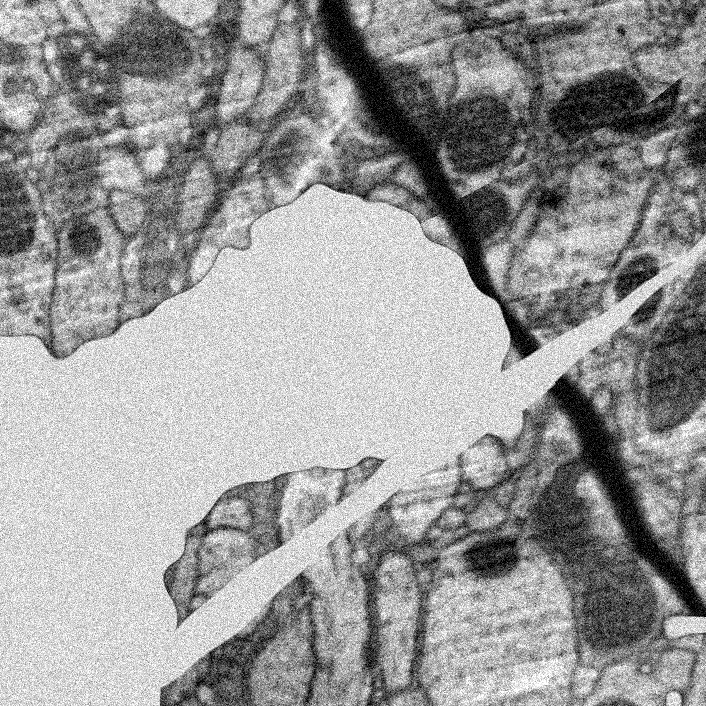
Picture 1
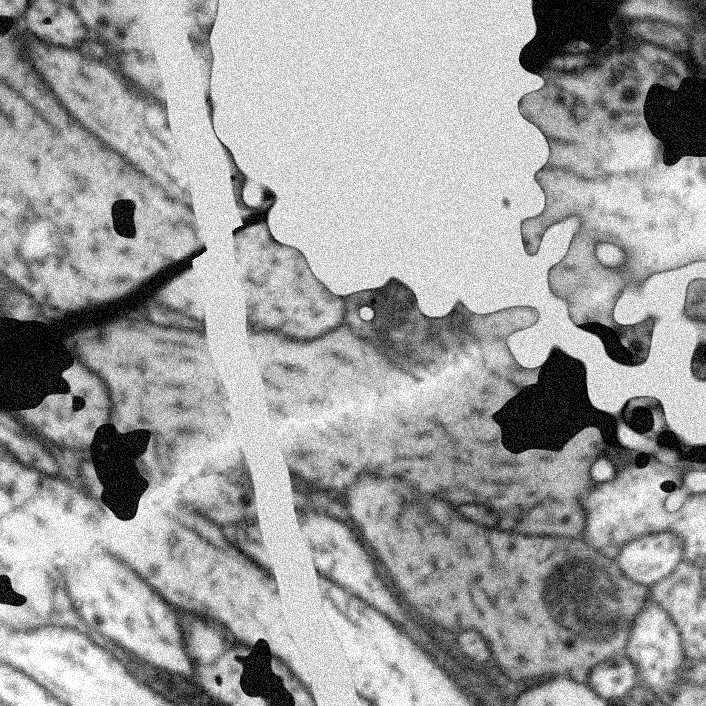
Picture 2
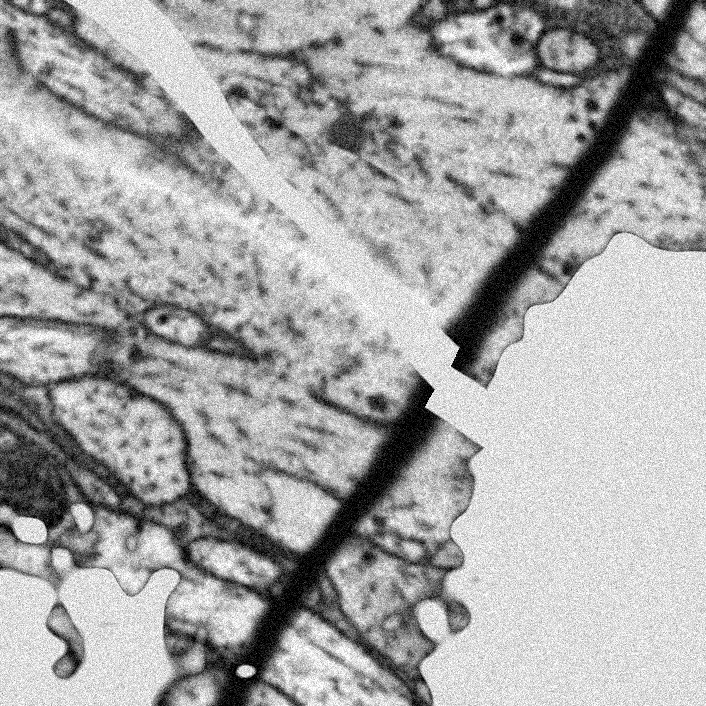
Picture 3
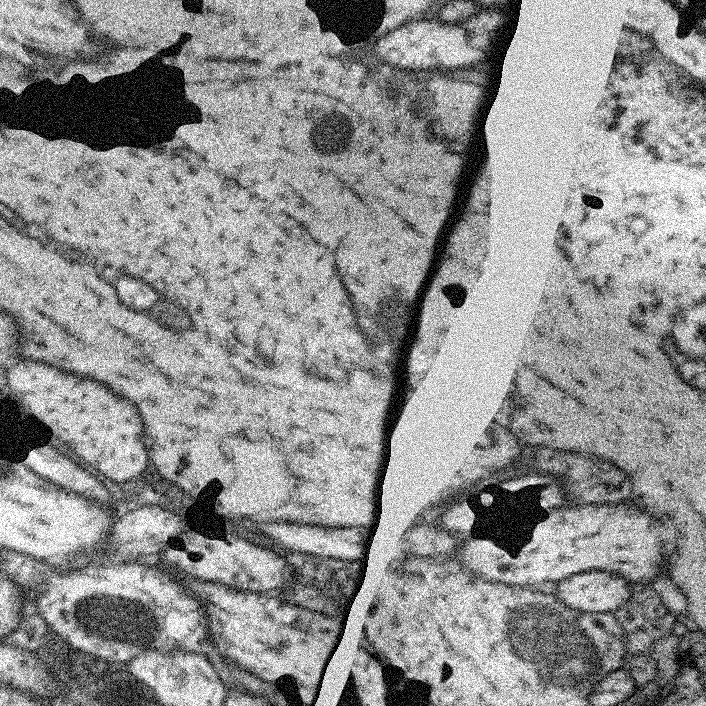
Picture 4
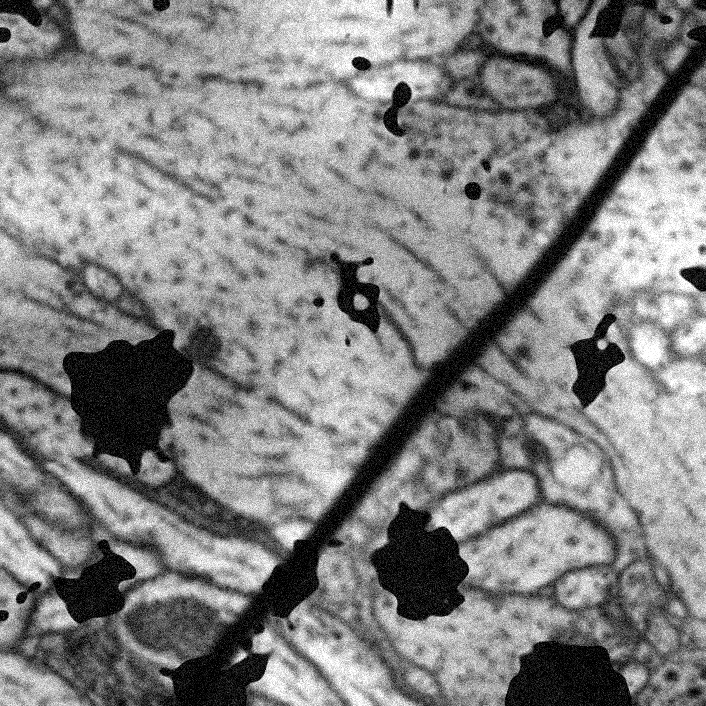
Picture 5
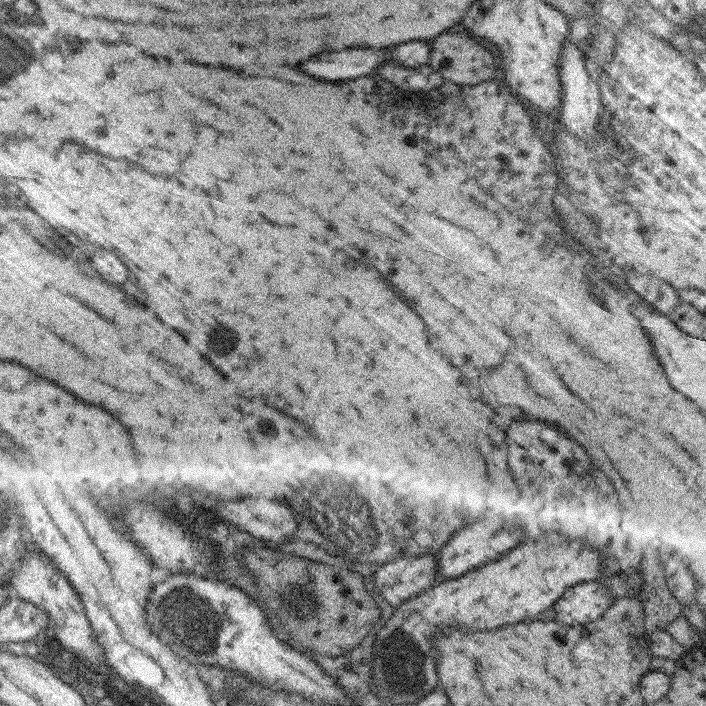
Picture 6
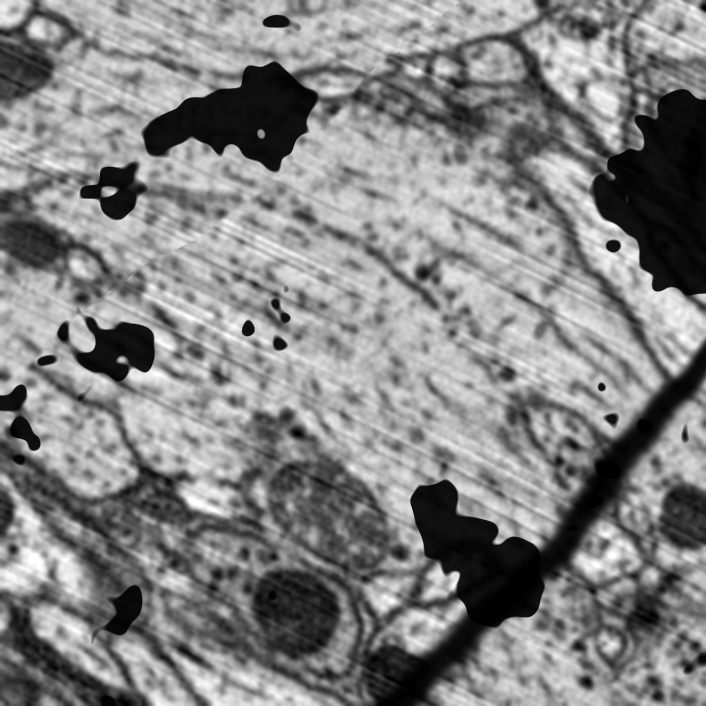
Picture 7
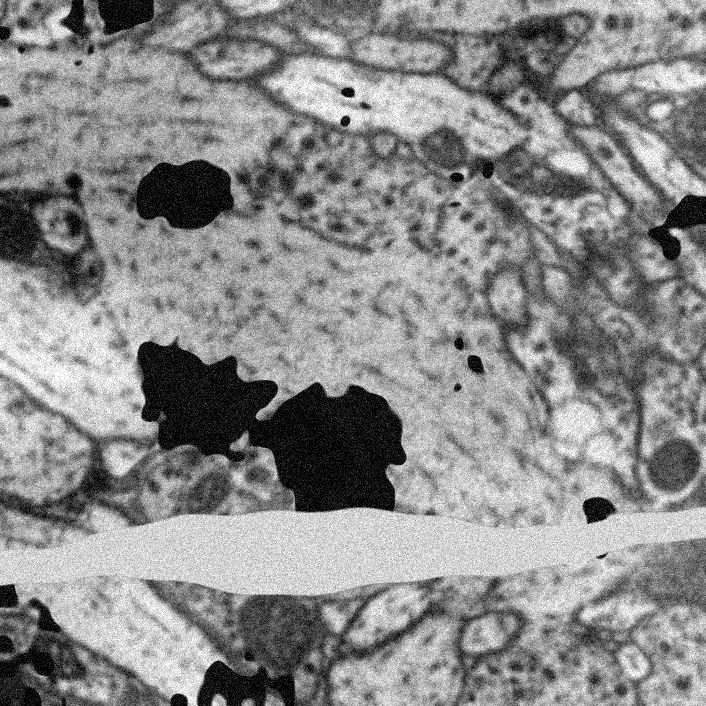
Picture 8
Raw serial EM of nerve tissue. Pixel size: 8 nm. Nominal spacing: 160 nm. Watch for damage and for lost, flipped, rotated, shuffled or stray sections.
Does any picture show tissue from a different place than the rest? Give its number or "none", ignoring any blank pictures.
1

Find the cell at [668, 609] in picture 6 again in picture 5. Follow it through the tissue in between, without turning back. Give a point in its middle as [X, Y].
[660, 636]

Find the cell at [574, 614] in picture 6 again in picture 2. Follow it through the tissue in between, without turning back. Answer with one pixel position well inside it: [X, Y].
[647, 560]

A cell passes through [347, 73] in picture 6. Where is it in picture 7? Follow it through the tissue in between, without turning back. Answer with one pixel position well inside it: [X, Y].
[321, 84]

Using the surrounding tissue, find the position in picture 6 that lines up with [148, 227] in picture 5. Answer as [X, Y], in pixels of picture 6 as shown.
[167, 221]

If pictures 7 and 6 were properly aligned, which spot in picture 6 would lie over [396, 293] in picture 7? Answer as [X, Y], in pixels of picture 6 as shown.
[387, 298]

